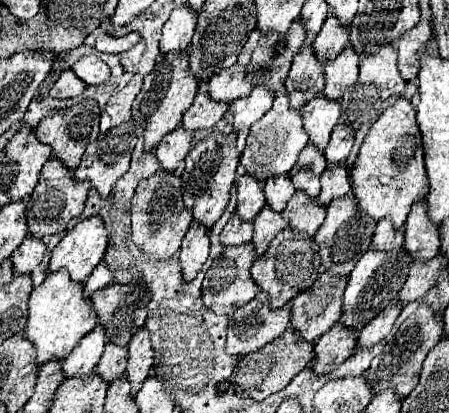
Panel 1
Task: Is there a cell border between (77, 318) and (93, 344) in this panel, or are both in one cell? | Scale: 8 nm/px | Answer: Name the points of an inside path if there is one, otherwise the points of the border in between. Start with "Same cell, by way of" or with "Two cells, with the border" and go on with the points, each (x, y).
Two cells, with the border (62, 361), (67, 358), (75, 349), (75, 346), (78, 346), (78, 343), (88, 333), (91, 333), (91, 330), (95, 329), (98, 323)

